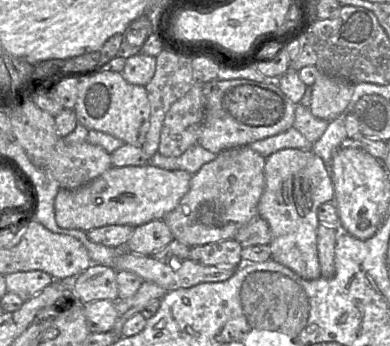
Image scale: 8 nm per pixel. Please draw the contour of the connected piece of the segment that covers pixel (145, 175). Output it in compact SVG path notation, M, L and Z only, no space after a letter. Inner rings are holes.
M152 165L111 167L99 177L76 189L60 188L54 203L55 220L59 227L88 232L107 225L137 227L153 220L163 220L173 211L190 189L192 174L184 170L165 170Z

